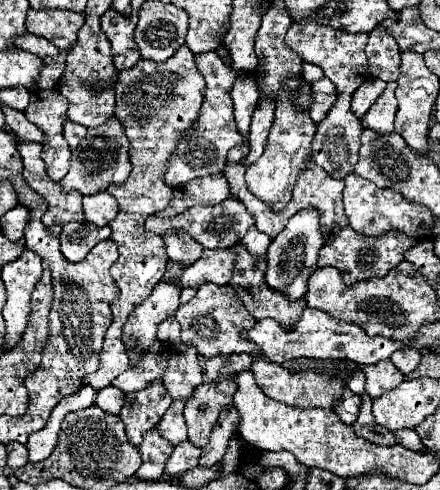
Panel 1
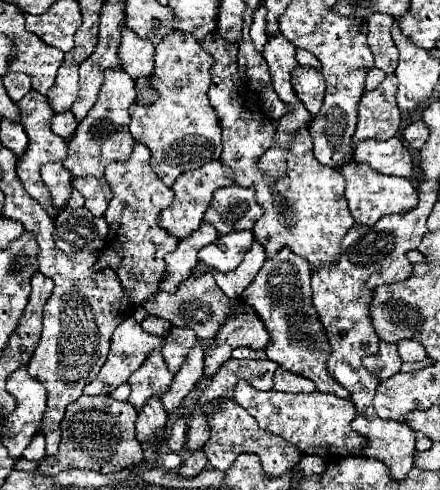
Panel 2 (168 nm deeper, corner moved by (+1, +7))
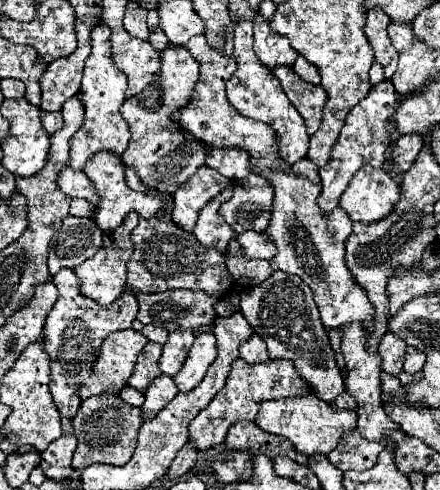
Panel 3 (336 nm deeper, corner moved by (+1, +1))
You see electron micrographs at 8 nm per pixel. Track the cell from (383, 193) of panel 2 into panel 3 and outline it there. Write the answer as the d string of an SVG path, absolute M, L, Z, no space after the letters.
M360 167L342 193L340 205L352 221L376 223L386 219L400 201L400 183L384 169Z

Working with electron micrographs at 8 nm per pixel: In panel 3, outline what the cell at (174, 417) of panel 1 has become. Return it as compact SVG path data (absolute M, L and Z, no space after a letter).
M212 331L198 333L196 341L194 341L194 345L192 345L192 349L190 349L184 365L182 365L182 369L174 375L176 387L182 393L194 389L202 381L208 365L214 359L216 359L216 343L214 343Z

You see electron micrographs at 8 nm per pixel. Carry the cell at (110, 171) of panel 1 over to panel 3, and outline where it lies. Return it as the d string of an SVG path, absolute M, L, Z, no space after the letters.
M98 25L92 31L92 53L84 67L82 85L88 85L84 95L80 95L84 101L86 115L84 115L82 127L74 133L74 137L70 141L70 167L80 169L80 171L100 151L122 157L122 153L128 147L128 139L130 139L128 125L120 115L120 107L126 99L128 83L126 83L126 75L122 75L122 71L118 71L118 67L114 67L114 61L110 55L110 27L106 27L106 25Z

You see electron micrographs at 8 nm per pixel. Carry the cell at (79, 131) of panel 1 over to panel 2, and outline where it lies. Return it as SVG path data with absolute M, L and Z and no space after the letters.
M70 111L54 113L50 129L60 137L68 137L68 135L72 135L76 131L76 119L74 119L74 115Z

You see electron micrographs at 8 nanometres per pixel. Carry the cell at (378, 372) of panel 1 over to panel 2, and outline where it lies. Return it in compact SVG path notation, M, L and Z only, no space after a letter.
M380 341L380 353L374 357L366 357L364 365L370 371L378 371L380 381L386 381L388 377L396 375L400 371L400 365L402 365L402 359L398 357L398 351L396 351L396 343Z

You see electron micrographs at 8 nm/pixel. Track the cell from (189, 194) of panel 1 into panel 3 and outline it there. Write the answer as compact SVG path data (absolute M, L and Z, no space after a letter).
M202 167L186 183L182 183L174 193L172 221L186 233L192 233L200 215L200 209L230 187L230 179L214 171L212 167Z

